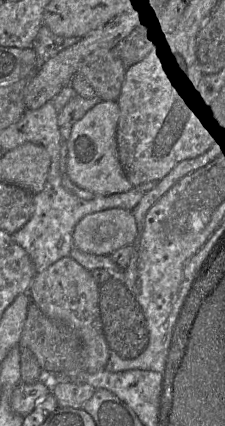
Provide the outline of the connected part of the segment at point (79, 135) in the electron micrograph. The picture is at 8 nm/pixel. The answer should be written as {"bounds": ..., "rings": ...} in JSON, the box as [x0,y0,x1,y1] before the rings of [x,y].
{"bounds":[67,101,133,196],"rings":[[[100,101],[72,128],[67,141],[67,174],[70,180],[96,196],[128,192],[133,185],[127,179],[118,155],[117,126],[119,107],[117,101]]]}

